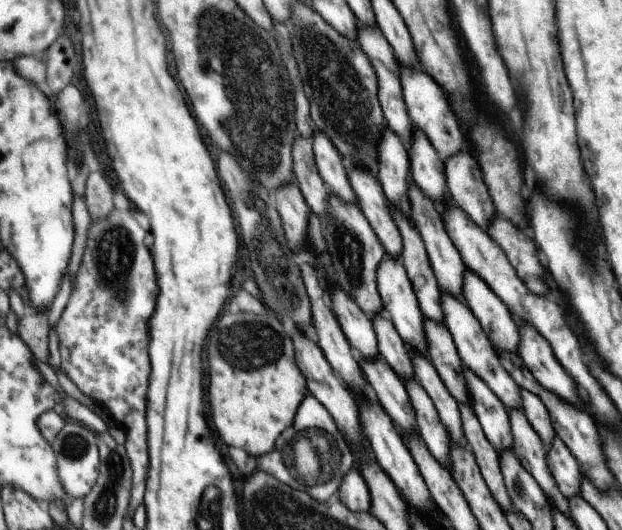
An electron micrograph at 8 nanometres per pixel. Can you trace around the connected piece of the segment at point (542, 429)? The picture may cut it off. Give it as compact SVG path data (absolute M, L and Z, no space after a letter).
M521 389L520 409L529 425L533 428L533 431L537 433L539 439L541 439L545 448L547 448L551 438L555 437L549 409L538 396L533 395L526 389Z

